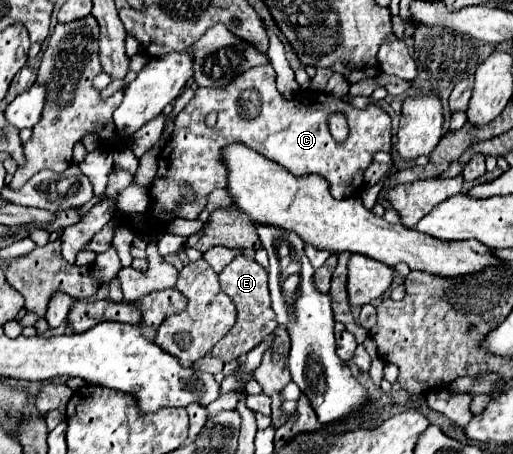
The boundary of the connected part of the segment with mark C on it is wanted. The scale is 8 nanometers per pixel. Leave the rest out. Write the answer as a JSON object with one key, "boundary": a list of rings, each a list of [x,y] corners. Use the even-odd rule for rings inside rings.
{"boundary":[[[271,64],[249,68],[227,86],[197,88],[191,102],[183,112],[179,112],[173,134],[161,154],[167,168],[159,168],[149,186],[151,206],[143,216],[139,232],[145,232],[145,224],[147,232],[155,232],[159,226],[167,224],[167,216],[197,220],[207,206],[209,194],[217,188],[227,188],[227,166],[221,158],[227,144],[245,144],[261,156],[277,162],[293,176],[319,174],[329,182],[331,196],[335,200],[343,200],[359,194],[363,188],[363,172],[371,164],[373,154],[379,150],[391,152],[391,140],[391,118],[377,104],[369,104],[365,110],[359,110],[339,98],[313,90],[299,92],[293,100],[285,100],[275,88]],[[209,112],[219,114],[213,128],[205,124],[205,116]],[[335,112],[341,112],[347,118],[349,136],[345,142],[335,142],[327,132],[327,118]],[[181,186],[187,186],[193,198],[185,198],[181,194]]]}

